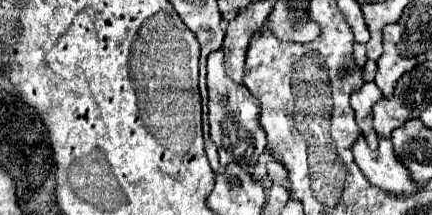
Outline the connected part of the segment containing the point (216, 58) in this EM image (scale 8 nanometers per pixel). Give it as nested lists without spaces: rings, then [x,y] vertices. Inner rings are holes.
[[[222,49],[212,52],[207,58],[206,81],[211,140],[215,142],[217,150],[219,150],[221,166],[227,166],[231,162],[235,162],[239,166],[257,164],[259,156],[265,154],[265,150],[267,150],[267,138],[265,138],[265,132],[261,130],[261,124],[259,124],[259,118],[261,118],[259,116],[259,106],[257,106],[257,100],[249,94],[249,90],[245,86],[237,86],[233,82],[229,82],[229,78],[225,73],[223,58]],[[249,146],[253,146],[255,152],[247,158],[245,154],[247,154]]]

